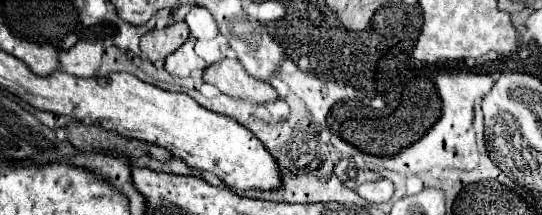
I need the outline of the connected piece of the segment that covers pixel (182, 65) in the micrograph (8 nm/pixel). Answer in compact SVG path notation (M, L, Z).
M186 41L180 49L176 49L172 55L166 57L164 67L172 75L188 77L188 75L192 75L196 71L202 71L206 67L206 63L194 53L194 41Z

